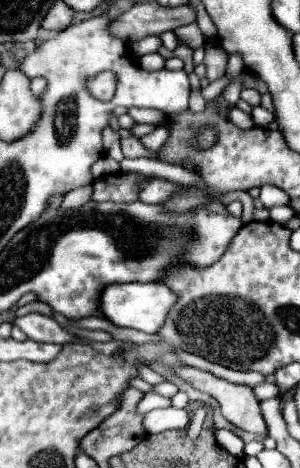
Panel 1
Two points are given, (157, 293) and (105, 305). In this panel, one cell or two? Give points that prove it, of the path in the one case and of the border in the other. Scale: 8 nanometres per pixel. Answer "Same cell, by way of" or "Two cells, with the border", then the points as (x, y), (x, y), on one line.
Same cell, by way of (114, 307)

